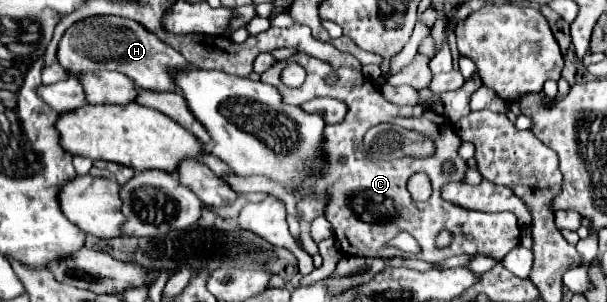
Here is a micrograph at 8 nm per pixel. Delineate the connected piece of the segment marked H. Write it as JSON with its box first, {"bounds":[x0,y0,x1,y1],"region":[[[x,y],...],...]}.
{"bounds":[58,17,190,91],"region":[[[88,17],[74,23],[62,37],[58,47],[58,63],[68,73],[86,73],[94,69],[112,69],[130,75],[140,89],[174,91],[174,71],[186,71],[190,65],[168,43],[146,31],[140,23],[124,17]]]}

